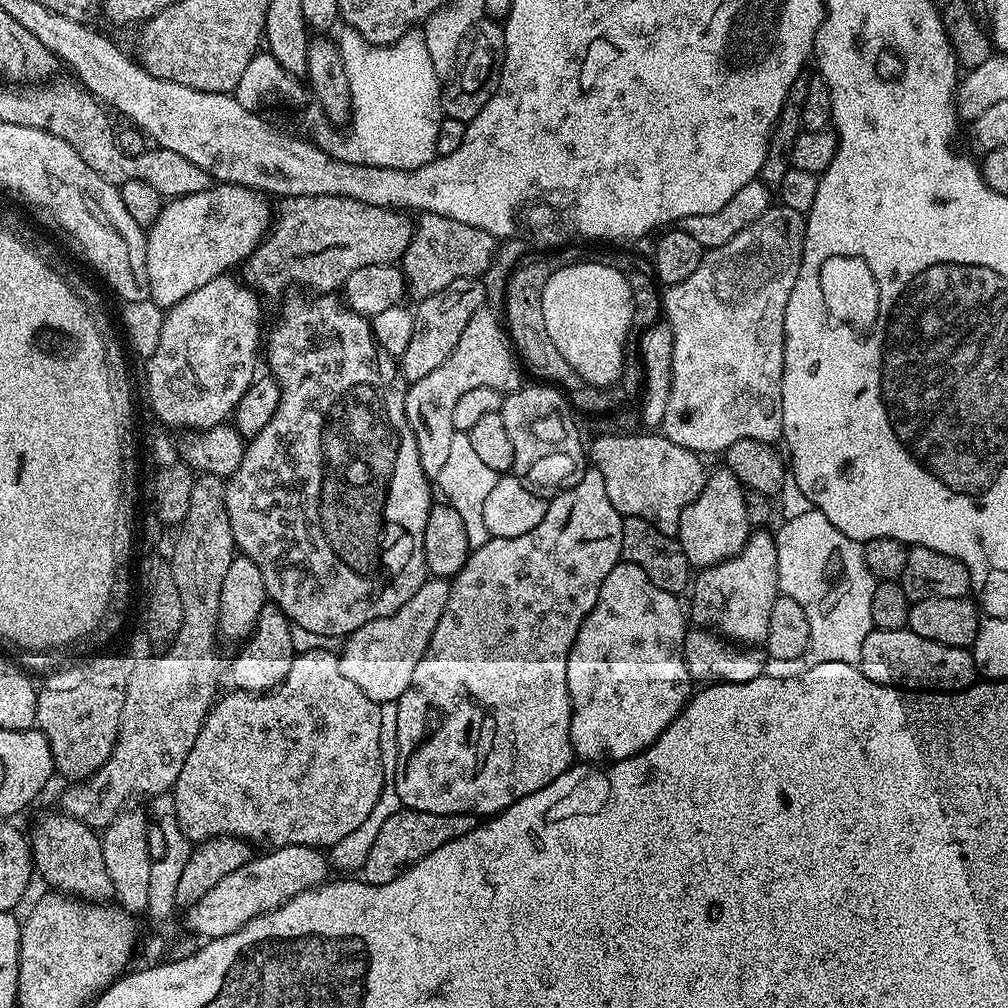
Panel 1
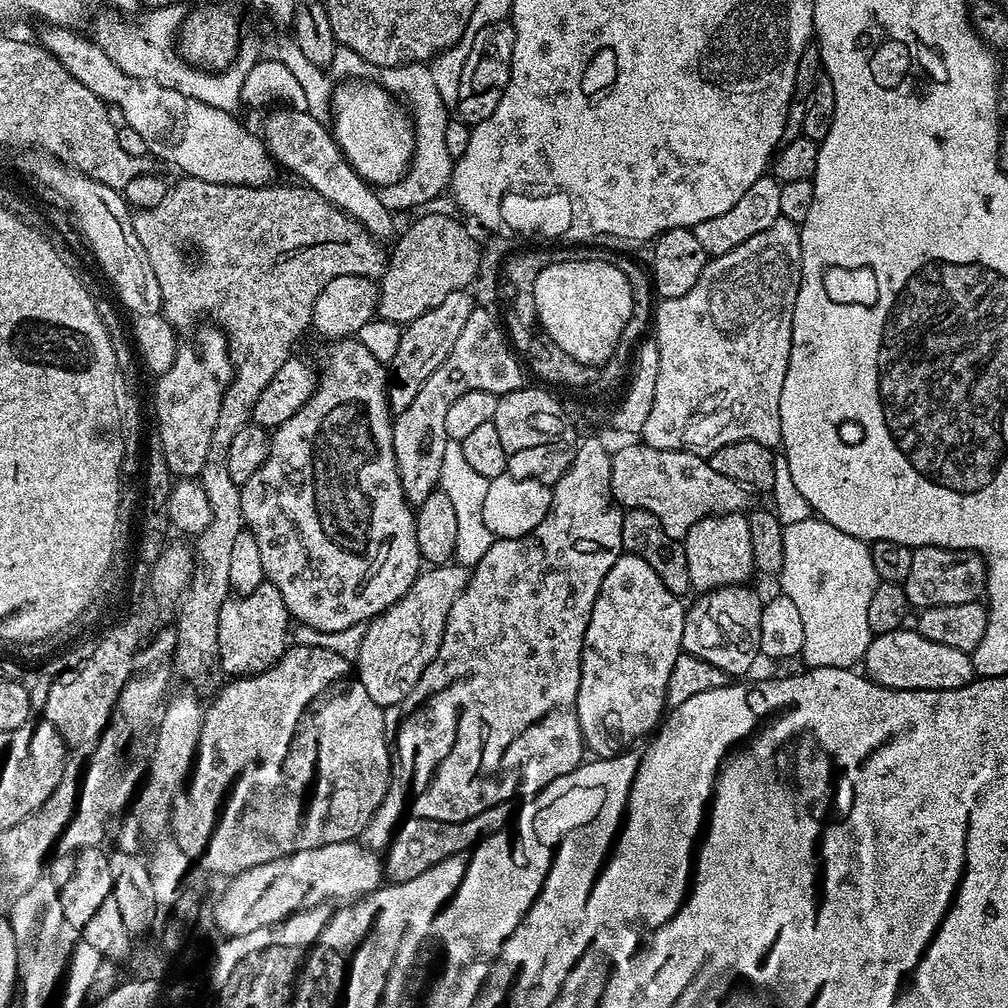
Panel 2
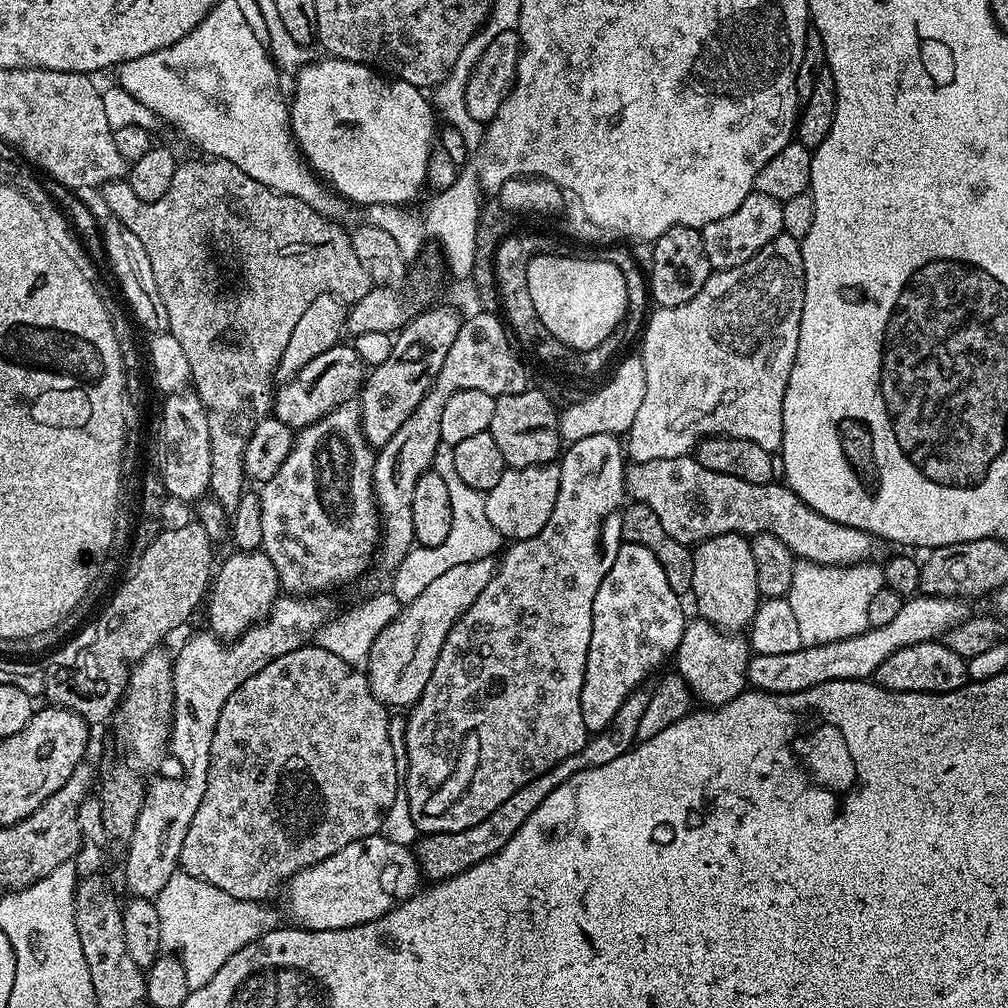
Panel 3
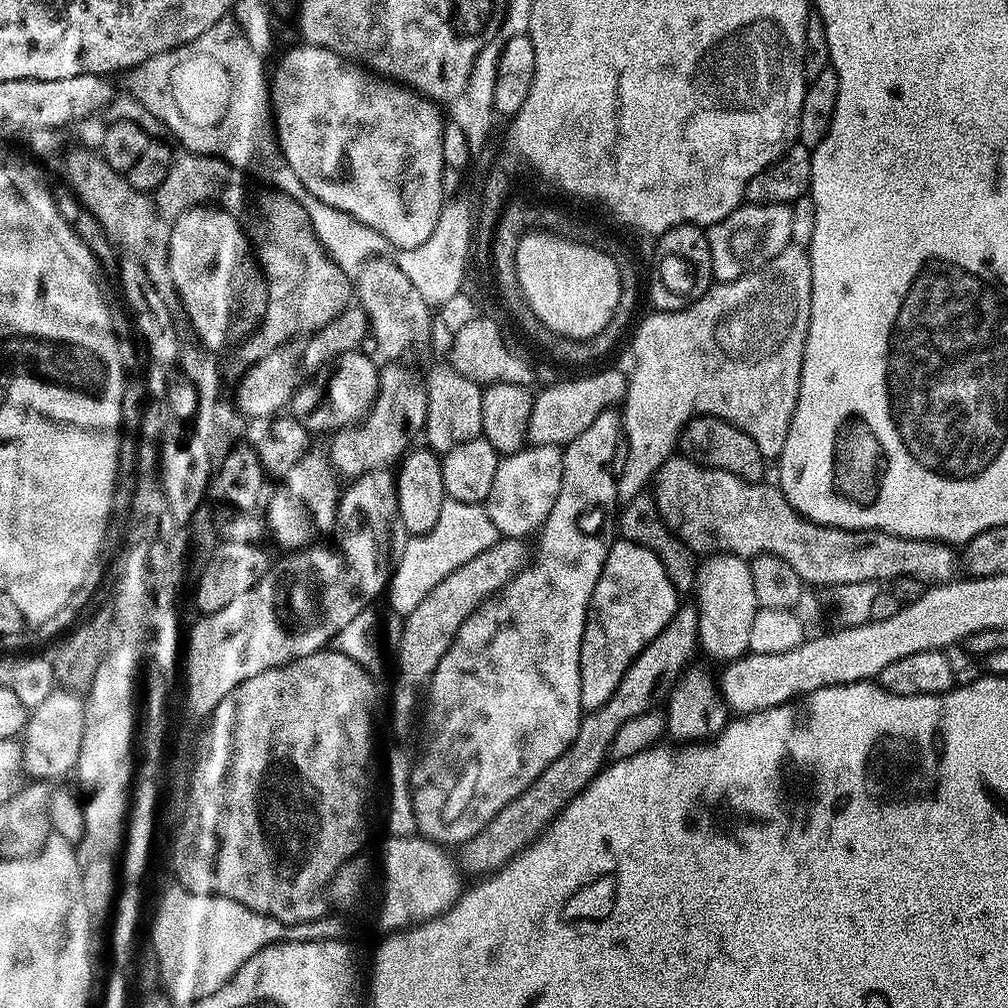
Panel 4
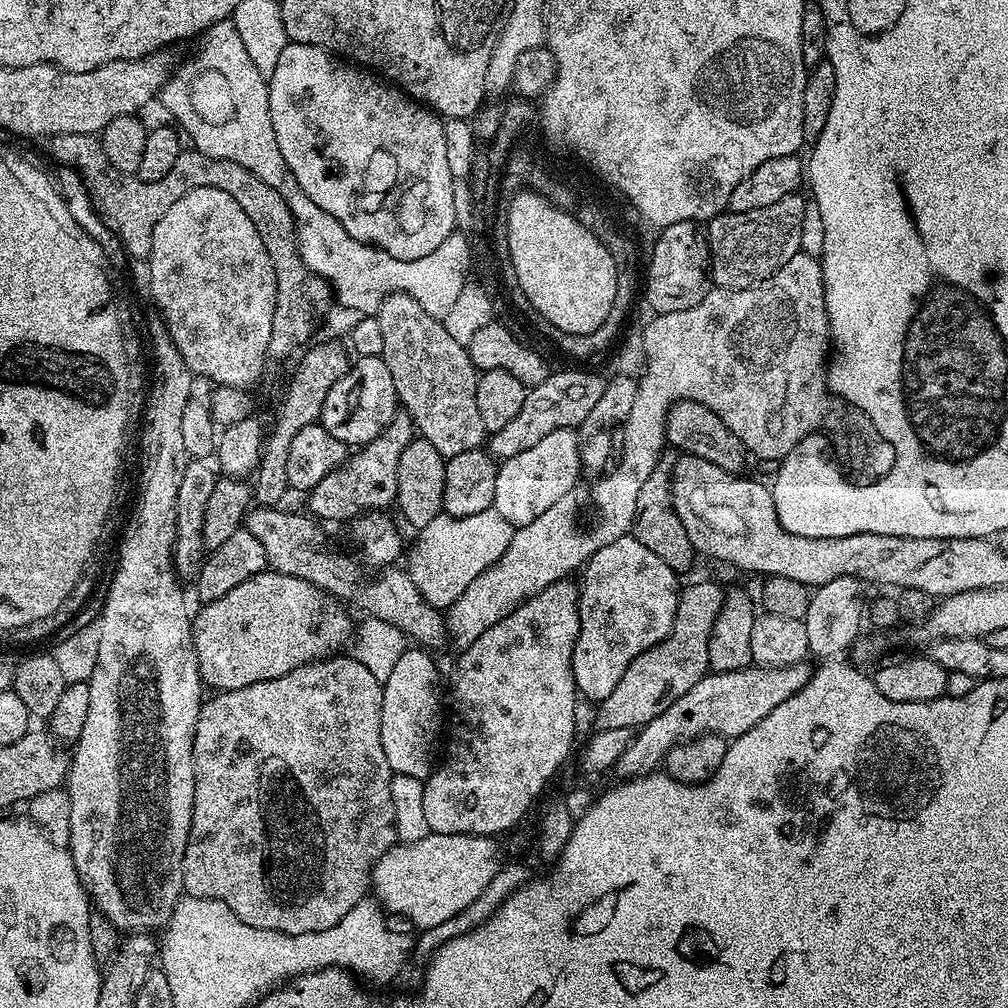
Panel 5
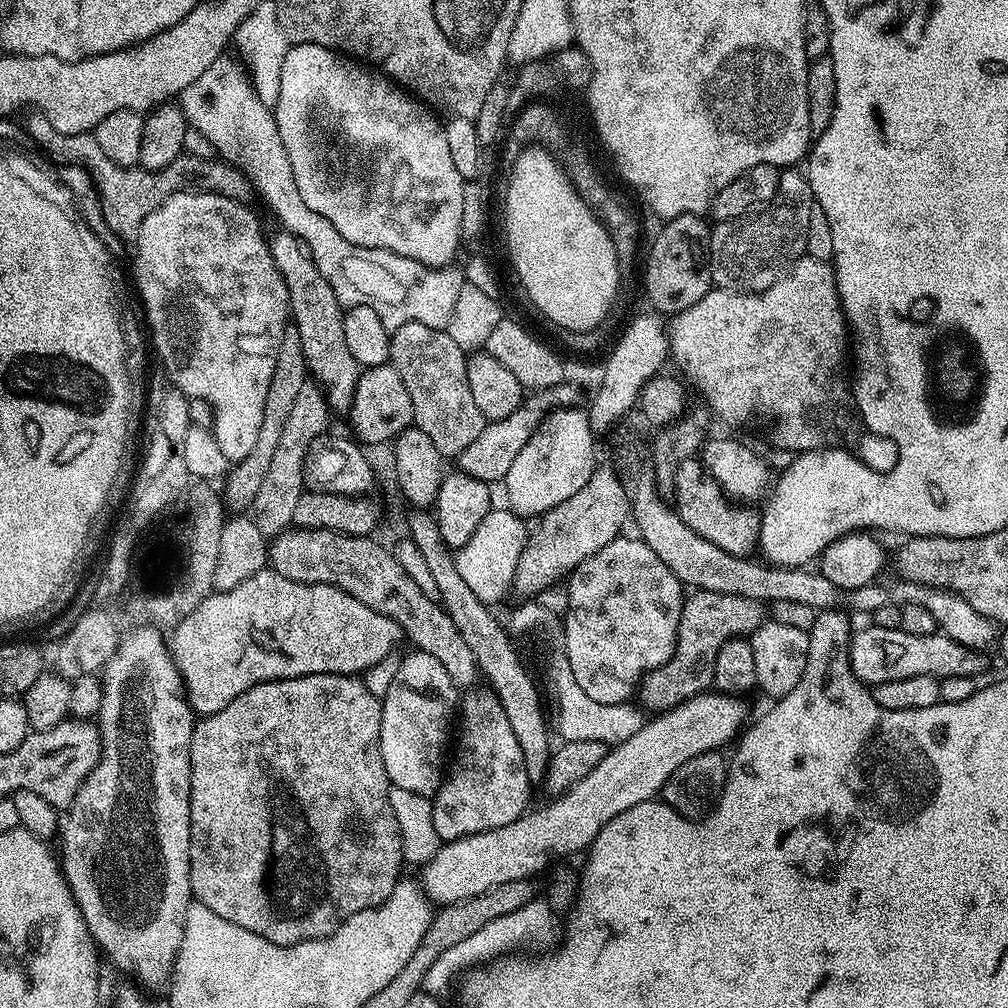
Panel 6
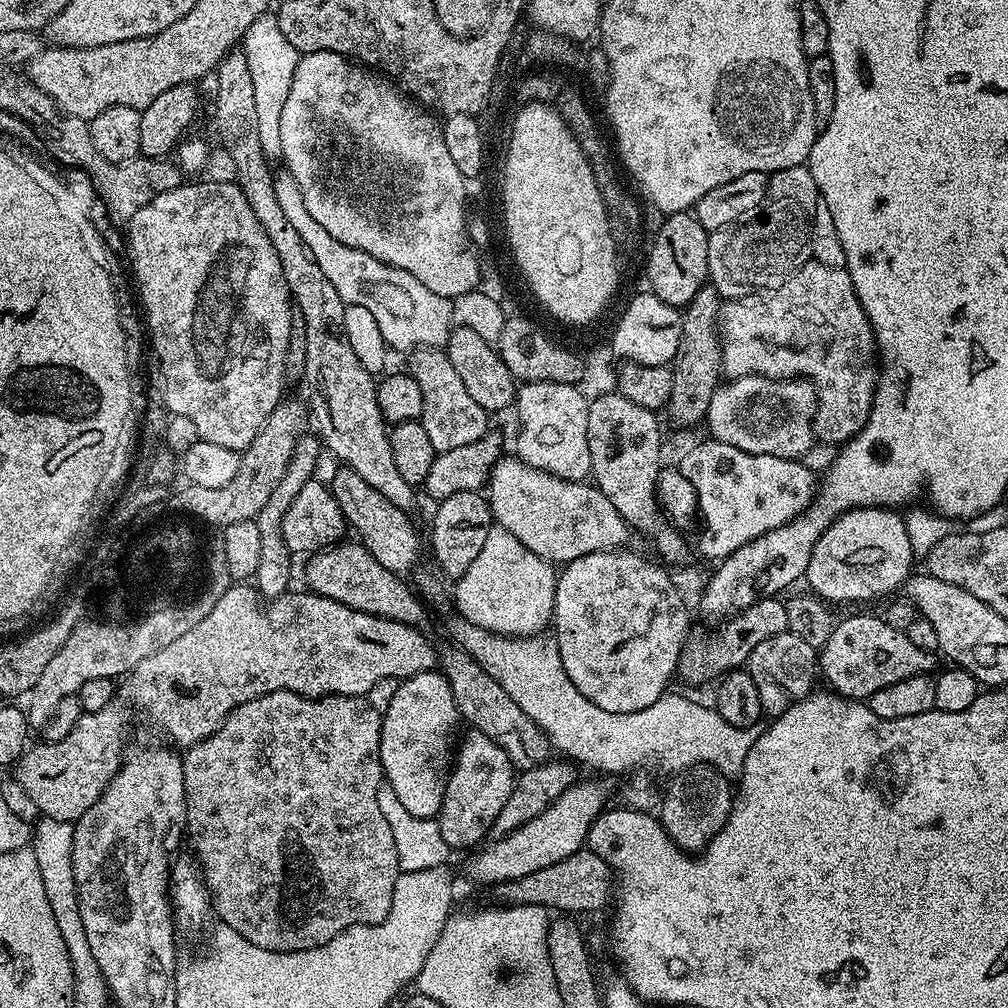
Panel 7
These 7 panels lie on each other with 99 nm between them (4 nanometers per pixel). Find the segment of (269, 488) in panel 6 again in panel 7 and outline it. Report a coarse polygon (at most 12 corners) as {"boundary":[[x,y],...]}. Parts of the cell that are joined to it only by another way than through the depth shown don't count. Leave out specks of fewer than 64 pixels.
{"boundary":[[305,434],[286,474],[256,515],[262,562],[254,587],[265,601],[289,591],[292,560],[282,518],[313,479],[322,444]]}

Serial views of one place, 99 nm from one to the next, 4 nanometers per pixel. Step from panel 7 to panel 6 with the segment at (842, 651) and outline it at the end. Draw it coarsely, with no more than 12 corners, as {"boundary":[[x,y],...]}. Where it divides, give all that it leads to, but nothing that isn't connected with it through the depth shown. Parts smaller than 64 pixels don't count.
{"boundary":[[859,629],[848,645],[869,686],[934,676],[980,678],[983,651],[943,634]]}

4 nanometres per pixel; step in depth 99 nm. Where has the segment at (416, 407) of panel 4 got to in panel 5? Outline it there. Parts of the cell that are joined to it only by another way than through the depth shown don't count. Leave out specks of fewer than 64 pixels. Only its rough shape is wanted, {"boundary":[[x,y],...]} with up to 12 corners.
{"boundary":[[404,410],[307,493],[317,521],[395,505]]}

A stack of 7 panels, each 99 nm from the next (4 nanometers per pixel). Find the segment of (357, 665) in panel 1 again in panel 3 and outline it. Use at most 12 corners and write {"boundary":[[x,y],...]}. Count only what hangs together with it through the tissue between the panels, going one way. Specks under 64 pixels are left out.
{"boundary":[[497,561],[434,578],[374,638],[366,675],[392,710],[416,703],[446,634]]}

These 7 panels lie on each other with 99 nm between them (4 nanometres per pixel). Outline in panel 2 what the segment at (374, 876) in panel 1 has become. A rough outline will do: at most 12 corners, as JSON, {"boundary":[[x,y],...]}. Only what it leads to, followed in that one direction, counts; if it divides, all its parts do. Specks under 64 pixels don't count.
{"boundary":[[511,803],[466,822],[409,815],[383,853],[385,877],[410,882],[507,828]]}

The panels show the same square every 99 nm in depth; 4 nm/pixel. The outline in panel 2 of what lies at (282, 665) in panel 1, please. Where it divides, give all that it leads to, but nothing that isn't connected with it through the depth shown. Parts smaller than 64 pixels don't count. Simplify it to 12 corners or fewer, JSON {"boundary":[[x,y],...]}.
{"boundary":[[278,586],[233,595],[218,614],[219,671],[253,676],[290,647]]}

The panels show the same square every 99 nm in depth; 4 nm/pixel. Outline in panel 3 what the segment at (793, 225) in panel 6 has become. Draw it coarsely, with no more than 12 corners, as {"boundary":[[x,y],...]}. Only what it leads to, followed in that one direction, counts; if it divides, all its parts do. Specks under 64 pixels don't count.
{"boundary":[[753,191],[700,229],[714,270],[783,233],[782,203]]}

